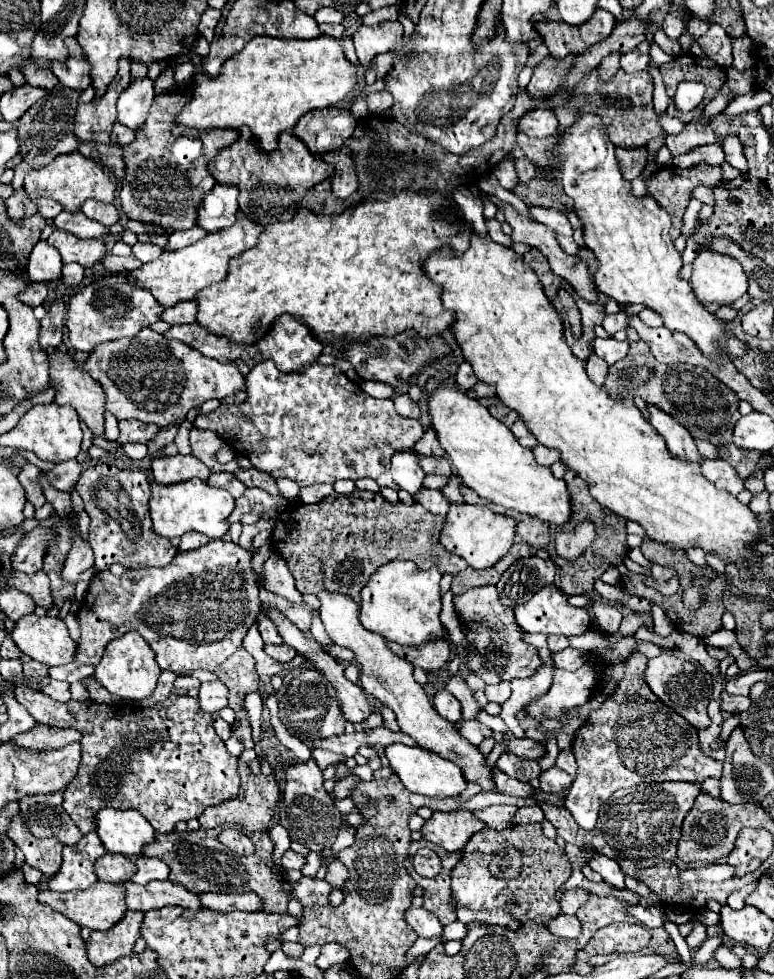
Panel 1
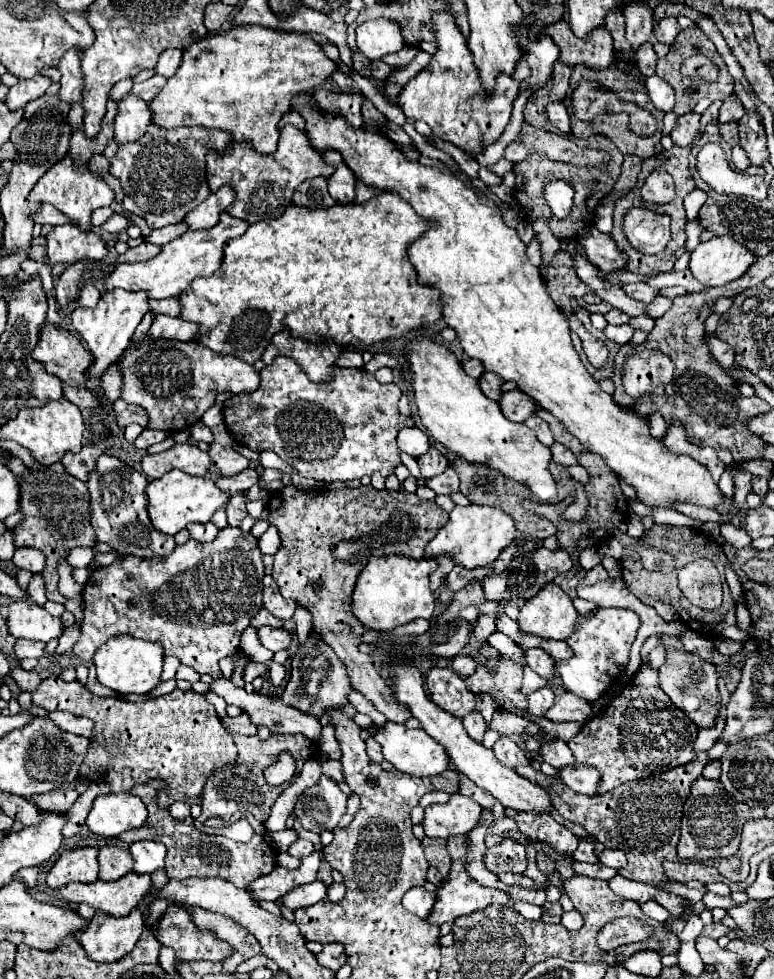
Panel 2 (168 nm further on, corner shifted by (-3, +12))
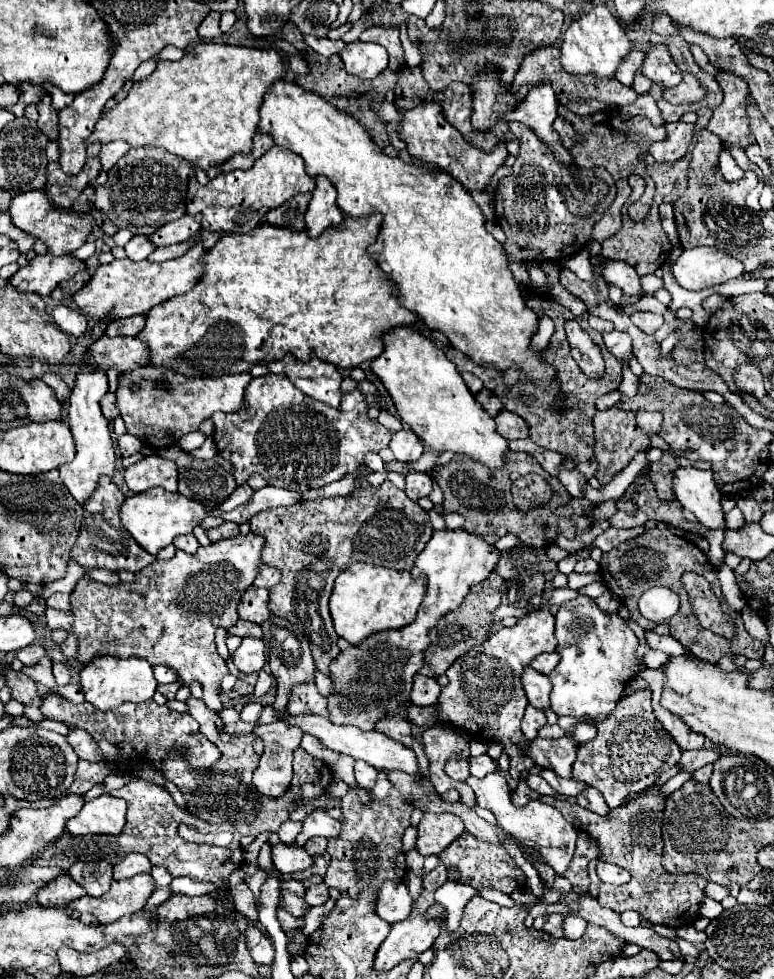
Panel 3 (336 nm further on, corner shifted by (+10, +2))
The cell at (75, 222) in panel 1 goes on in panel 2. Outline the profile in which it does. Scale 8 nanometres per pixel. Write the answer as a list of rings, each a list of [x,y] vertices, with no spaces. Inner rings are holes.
[[[47,203],[41,207],[39,213],[33,215],[33,219],[35,219],[35,223],[41,223],[41,225],[45,225],[45,223],[49,223],[49,225],[65,225],[65,223],[73,223],[67,215],[59,213],[59,209],[53,209],[53,205],[47,205]]]

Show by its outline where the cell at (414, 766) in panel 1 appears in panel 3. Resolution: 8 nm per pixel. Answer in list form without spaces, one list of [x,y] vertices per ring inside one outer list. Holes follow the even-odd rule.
[[[288,715],[284,719],[284,723],[292,725],[292,727],[298,727],[302,733],[308,733],[312,737],[316,737],[322,745],[326,745],[328,749],[332,751],[338,751],[338,753],[344,753],[344,755],[350,755],[354,757],[356,761],[366,761],[368,765],[376,767],[378,771],[380,769],[400,769],[400,771],[406,771],[410,775],[416,775],[418,773],[418,761],[416,761],[416,755],[414,751],[410,751],[408,747],[404,747],[402,743],[382,735],[380,731],[360,731],[358,727],[350,727],[350,725],[336,725],[332,721],[328,721],[326,717],[320,717],[320,715]]]

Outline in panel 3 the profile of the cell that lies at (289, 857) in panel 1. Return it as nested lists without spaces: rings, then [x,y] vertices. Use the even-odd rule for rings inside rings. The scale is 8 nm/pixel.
[[[278,843],[278,845],[272,845],[272,861],[282,875],[290,875],[290,873],[312,867],[314,857],[310,857],[306,849],[300,845]]]

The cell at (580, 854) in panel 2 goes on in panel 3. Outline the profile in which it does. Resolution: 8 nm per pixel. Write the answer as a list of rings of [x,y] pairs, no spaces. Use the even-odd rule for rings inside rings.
[[[490,773],[484,779],[476,779],[476,777],[468,777],[468,785],[474,789],[476,795],[476,803],[488,811],[494,813],[494,817],[498,819],[498,825],[512,835],[512,839],[516,839],[518,843],[536,849],[540,853],[540,857],[556,871],[562,873],[568,869],[568,863],[572,861],[574,855],[574,847],[576,847],[576,839],[578,839],[578,831],[574,829],[574,825],[570,821],[566,821],[552,805],[546,805],[542,801],[530,801],[524,809],[518,809],[512,805],[510,801],[510,789],[506,785],[506,779],[500,773]]]

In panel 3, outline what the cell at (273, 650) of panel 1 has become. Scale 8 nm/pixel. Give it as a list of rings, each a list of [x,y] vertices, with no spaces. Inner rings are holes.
[[[244,637],[242,643],[240,643],[240,647],[232,653],[238,671],[242,671],[242,673],[260,671],[264,667],[264,663],[266,663],[264,651],[266,651],[266,647],[264,647],[262,639]]]

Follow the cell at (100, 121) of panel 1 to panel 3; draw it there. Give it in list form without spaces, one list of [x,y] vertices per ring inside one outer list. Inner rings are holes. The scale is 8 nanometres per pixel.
[[[98,157],[88,159],[84,169],[76,177],[62,173],[60,163],[50,163],[48,173],[46,173],[46,193],[58,209],[70,209],[76,197],[82,193],[82,189],[86,189],[90,181],[96,179],[98,175],[100,175]]]

